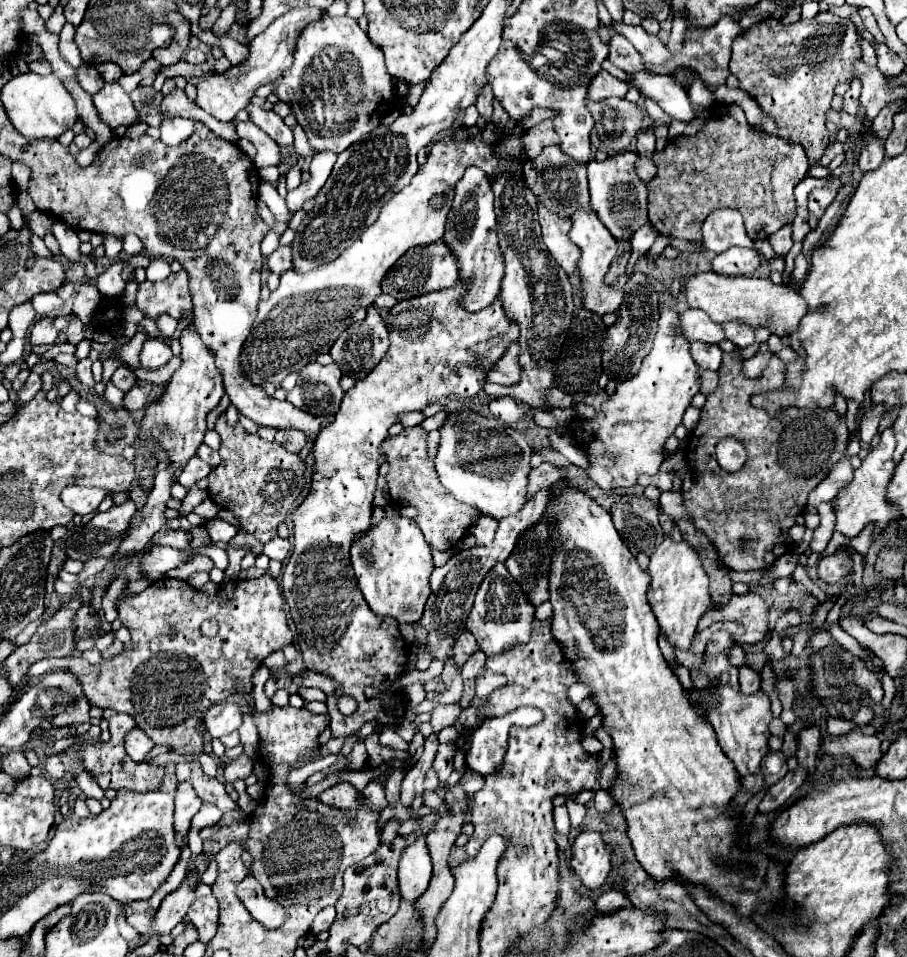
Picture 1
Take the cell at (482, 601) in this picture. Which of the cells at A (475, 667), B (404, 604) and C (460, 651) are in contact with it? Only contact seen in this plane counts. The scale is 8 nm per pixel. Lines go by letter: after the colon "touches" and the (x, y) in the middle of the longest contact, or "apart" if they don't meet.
A: touches (482, 650)
B: apart
C: touches (473, 635)

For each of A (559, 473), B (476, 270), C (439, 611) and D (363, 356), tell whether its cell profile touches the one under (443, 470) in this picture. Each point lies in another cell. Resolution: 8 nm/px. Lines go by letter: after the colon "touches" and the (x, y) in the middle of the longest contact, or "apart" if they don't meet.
A: touches (528, 483)
B: apart
C: touches (517, 512)
D: apart

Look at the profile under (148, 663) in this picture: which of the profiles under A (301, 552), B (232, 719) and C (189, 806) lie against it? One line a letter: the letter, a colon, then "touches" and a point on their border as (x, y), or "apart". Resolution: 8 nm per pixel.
A: touches (285, 603)
B: touches (207, 710)
C: touches (195, 791)

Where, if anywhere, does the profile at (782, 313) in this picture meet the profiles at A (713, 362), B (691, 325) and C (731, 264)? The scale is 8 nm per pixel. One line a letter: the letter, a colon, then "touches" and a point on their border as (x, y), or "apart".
A: apart
B: touches (707, 314)
C: touches (729, 275)

